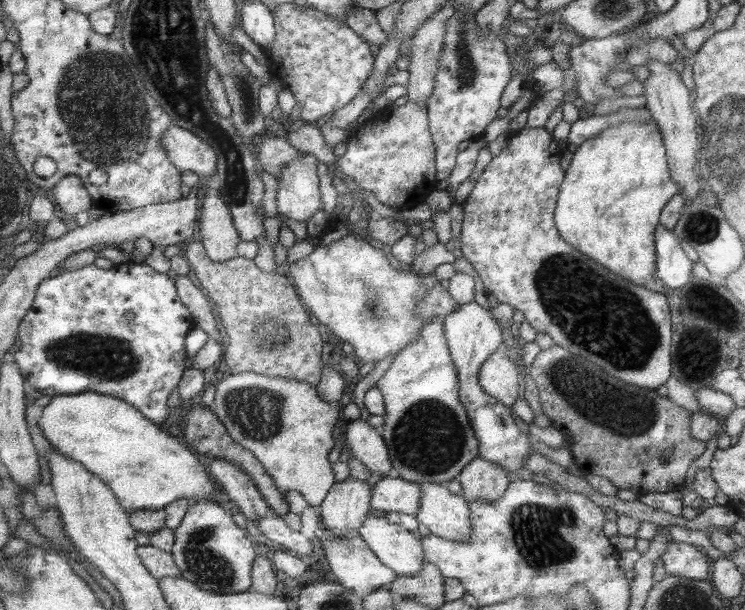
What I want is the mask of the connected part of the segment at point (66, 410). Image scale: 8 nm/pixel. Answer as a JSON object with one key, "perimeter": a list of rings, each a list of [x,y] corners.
{"perimeter":[[[96,392],[55,395],[43,407],[37,426],[53,451],[80,463],[85,470],[107,484],[128,513],[143,509],[161,510],[168,502],[183,498],[191,502],[201,498],[213,498],[213,494],[219,492],[213,486],[216,482],[208,479],[209,474],[205,473],[201,458],[189,446],[181,443],[178,436],[168,434],[166,430],[146,419],[136,407],[121,399]]]}

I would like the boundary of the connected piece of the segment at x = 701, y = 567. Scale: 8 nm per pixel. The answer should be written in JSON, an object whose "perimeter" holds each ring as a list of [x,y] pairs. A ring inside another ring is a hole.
{"perimeter":[[[668,543],[660,561],[667,575],[698,581],[705,580],[707,576],[707,562],[703,554],[687,543]]]}

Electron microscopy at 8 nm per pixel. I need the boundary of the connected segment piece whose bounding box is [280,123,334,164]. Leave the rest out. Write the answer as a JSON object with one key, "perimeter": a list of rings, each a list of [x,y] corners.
{"perimeter":[[[304,123],[298,130],[291,132],[282,130],[280,133],[295,149],[312,154],[317,162],[323,164],[334,162],[332,148],[325,143],[323,136],[319,133],[318,124]]]}

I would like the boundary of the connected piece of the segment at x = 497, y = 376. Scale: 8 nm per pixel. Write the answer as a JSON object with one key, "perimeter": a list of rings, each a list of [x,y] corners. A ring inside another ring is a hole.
{"perimeter":[[[501,349],[490,354],[480,366],[479,383],[485,394],[492,395],[505,406],[511,406],[517,400],[515,364],[503,356]]]}

